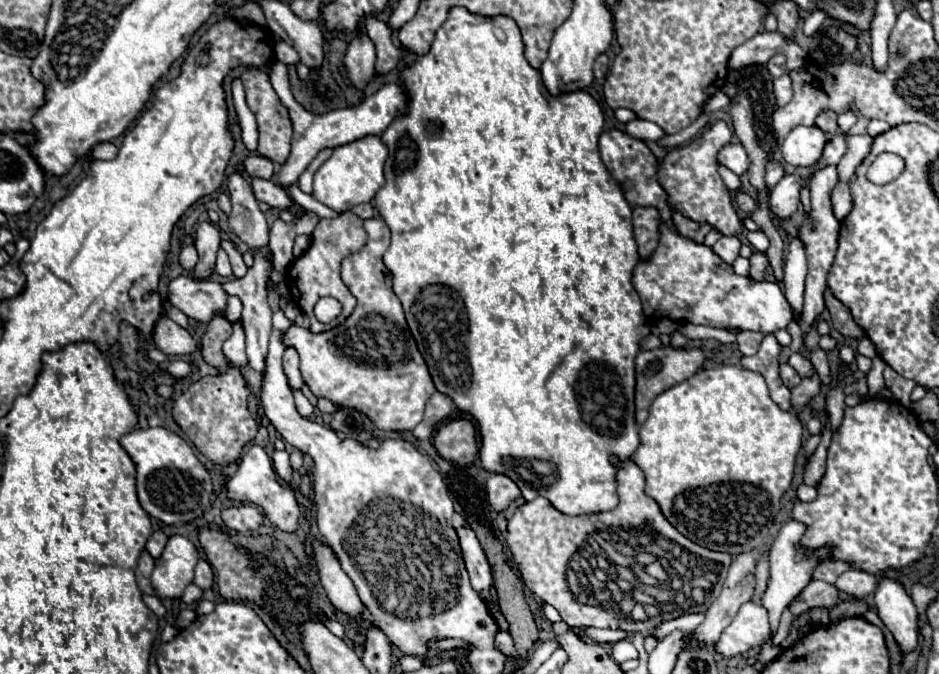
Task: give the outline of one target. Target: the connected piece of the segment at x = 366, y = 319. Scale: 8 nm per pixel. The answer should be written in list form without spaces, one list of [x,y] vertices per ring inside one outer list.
[[[381,218],[363,224],[369,234],[367,244],[341,262],[341,280],[357,298],[353,314],[339,328],[323,334],[311,334],[291,324],[281,342],[285,348],[297,350],[303,380],[317,398],[363,412],[383,432],[413,430],[423,420],[425,404],[435,386],[407,328],[401,302],[391,290],[391,272],[381,260],[389,248],[391,232]]]

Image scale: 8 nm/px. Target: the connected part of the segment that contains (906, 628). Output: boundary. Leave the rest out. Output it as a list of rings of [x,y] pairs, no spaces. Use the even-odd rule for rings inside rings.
[[[885,578],[881,580],[875,592],[875,604],[879,610],[879,618],[893,634],[901,654],[909,654],[919,646],[919,626],[917,626],[917,610],[903,590],[901,584]]]

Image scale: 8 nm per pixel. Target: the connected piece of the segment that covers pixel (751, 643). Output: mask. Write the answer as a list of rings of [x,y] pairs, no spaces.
[[[749,600],[747,604],[741,606],[729,628],[723,630],[715,648],[725,658],[731,658],[761,648],[761,644],[769,640],[769,636],[771,636],[771,624],[767,610],[759,602]]]

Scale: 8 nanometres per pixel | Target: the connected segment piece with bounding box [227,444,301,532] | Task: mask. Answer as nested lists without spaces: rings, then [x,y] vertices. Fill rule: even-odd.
[[[249,446],[249,450],[241,456],[239,460],[239,470],[237,474],[227,482],[229,490],[229,498],[233,500],[239,500],[239,502],[253,502],[257,506],[261,506],[267,514],[267,518],[277,524],[281,530],[285,532],[299,532],[299,520],[301,520],[301,510],[299,510],[299,504],[295,500],[295,486],[283,486],[275,480],[275,470],[273,470],[273,464],[265,452],[263,446]]]

